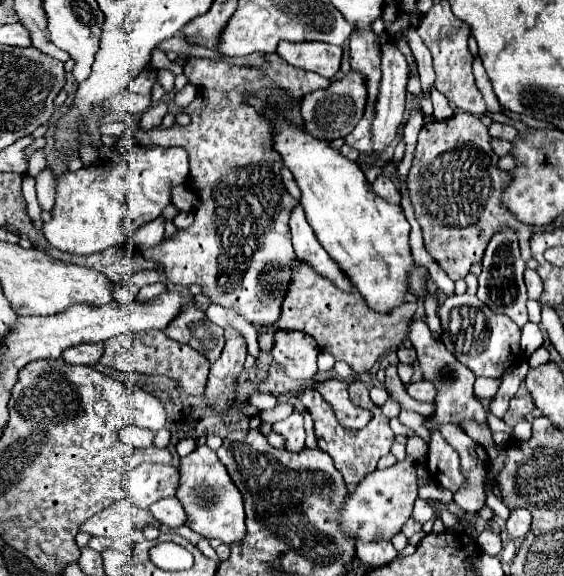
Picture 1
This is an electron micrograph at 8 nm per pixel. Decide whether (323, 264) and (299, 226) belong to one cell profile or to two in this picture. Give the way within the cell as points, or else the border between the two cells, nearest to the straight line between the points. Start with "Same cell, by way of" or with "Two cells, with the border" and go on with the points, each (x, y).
Same cell, by way of (301, 250)

